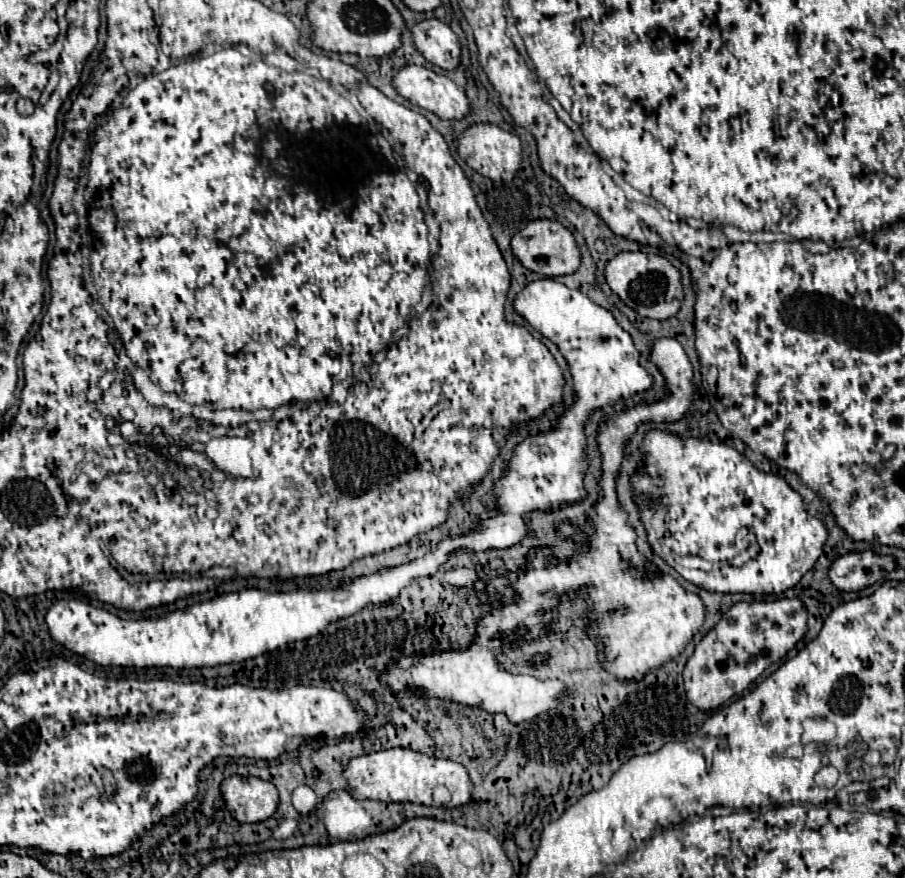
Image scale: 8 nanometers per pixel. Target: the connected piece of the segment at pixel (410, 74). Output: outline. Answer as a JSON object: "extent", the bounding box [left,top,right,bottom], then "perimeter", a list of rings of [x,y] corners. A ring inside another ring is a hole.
{"extent":[394,66,472,120],"perimeter":[[[404,66],[394,76],[394,86],[396,86],[398,94],[402,94],[406,100],[410,100],[412,104],[416,104],[424,110],[434,112],[436,116],[440,116],[444,120],[462,120],[472,110],[472,104],[462,88],[458,88],[448,76],[436,74],[434,70],[428,70],[424,66]]]}

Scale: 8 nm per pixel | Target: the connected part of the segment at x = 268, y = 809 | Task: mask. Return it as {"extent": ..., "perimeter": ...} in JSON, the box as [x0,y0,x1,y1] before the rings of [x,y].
{"extent":[222,776,278,822],"perimeter":[[[230,776],[222,782],[222,794],[228,810],[238,822],[268,820],[278,808],[276,786],[262,778]]]}

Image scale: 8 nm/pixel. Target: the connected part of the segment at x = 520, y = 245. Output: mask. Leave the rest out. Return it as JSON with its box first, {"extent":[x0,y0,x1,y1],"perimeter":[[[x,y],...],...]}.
{"extent":[512,220,580,276],"perimeter":[[[534,220],[522,232],[512,238],[514,256],[532,272],[542,276],[566,276],[574,274],[580,266],[580,250],[574,234],[556,220]]]}

